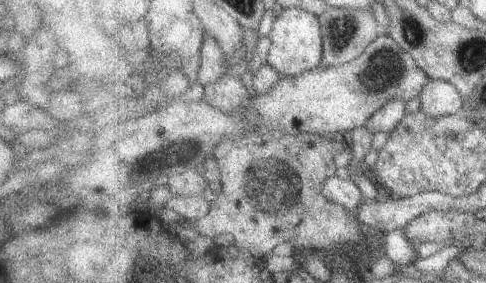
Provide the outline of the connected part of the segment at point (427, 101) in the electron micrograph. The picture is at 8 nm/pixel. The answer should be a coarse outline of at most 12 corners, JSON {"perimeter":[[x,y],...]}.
{"perimeter":[[431,81],[420,97],[433,118],[462,113],[462,93],[448,81]]}

